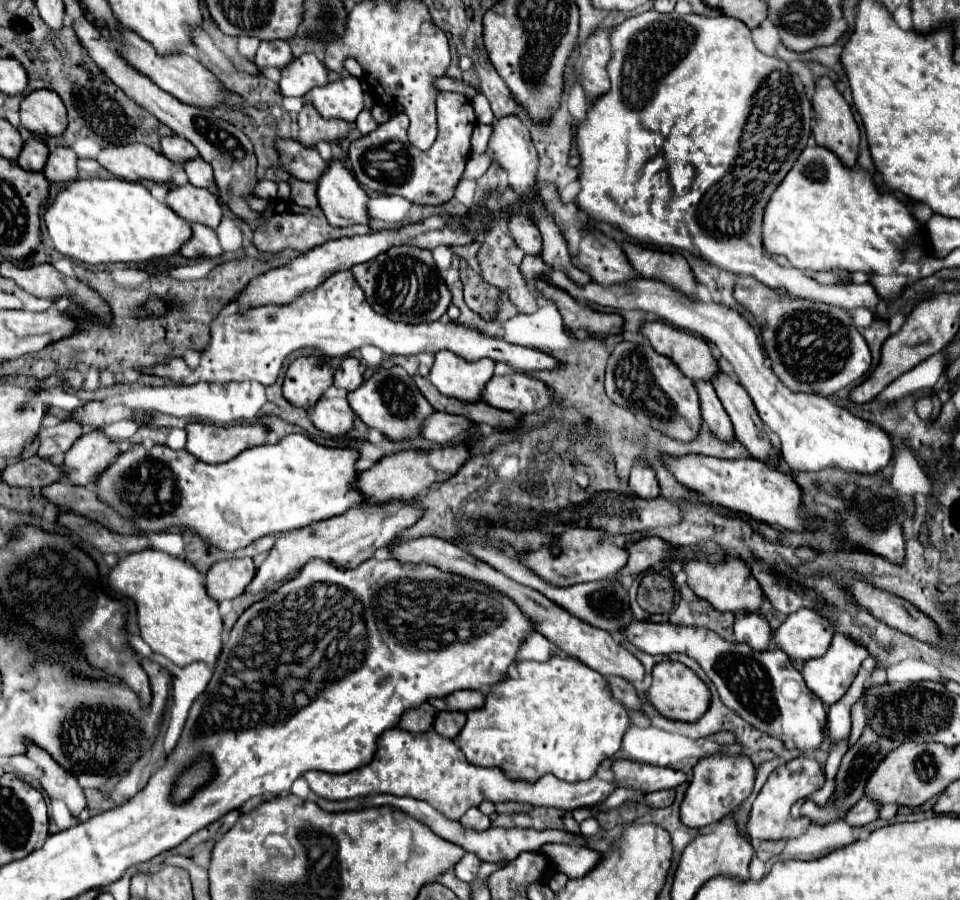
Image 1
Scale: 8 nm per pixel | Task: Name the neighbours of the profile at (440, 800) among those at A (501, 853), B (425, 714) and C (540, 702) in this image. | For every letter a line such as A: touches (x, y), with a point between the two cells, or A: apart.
A: touches (416, 799)
B: touches (414, 732)
C: touches (516, 779)

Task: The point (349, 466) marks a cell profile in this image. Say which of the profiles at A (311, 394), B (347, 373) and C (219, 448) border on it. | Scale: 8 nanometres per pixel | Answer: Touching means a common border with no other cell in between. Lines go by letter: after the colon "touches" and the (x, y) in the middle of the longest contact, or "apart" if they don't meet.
A: apart
B: apart
C: touches (221, 462)

